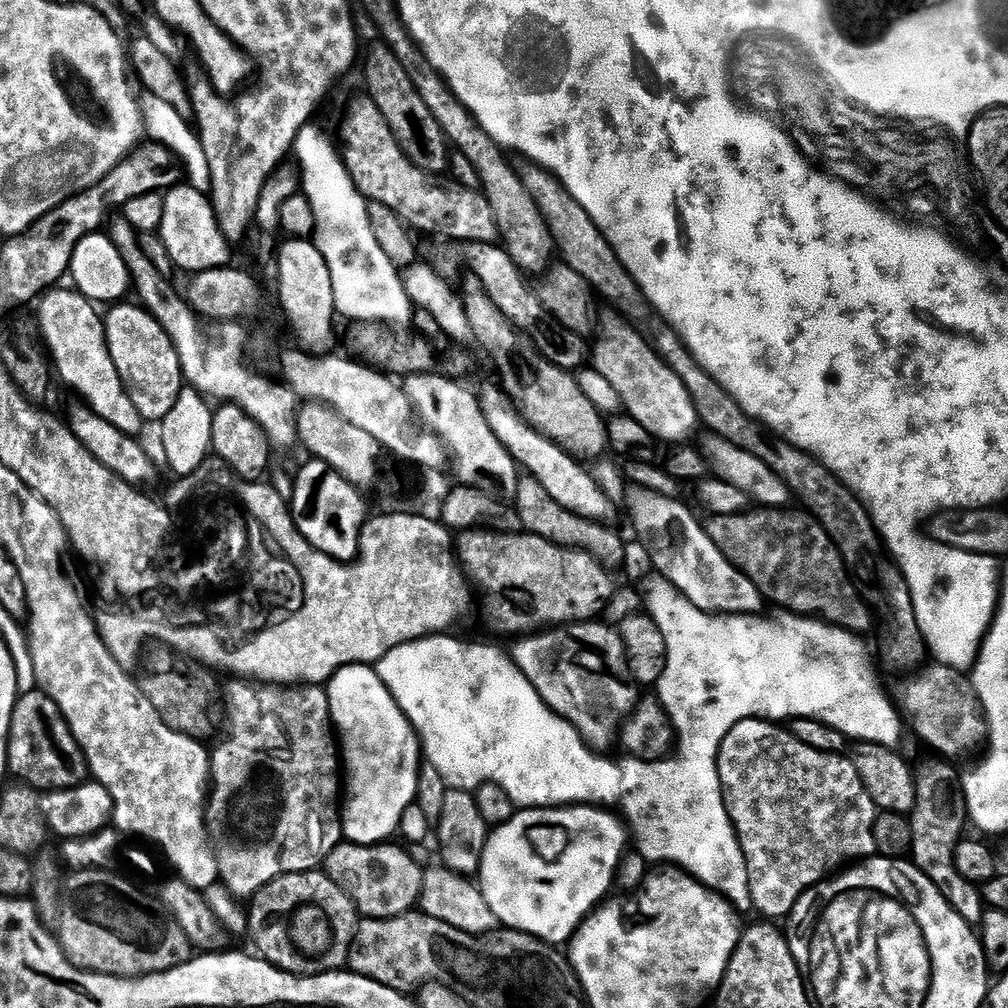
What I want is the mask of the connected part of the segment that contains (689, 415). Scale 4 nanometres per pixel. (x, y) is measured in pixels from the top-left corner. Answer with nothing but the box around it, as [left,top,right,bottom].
[590,318,698,444]

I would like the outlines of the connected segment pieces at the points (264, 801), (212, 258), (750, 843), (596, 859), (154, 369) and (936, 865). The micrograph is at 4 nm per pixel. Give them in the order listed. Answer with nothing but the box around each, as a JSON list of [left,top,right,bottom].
[[204,684,342,898],[159,182,230,274],[716,718,878,918],[478,806,630,946],[104,302,186,422],[910,764,986,926]]

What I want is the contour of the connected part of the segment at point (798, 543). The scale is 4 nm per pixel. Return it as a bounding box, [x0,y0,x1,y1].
[706,506,872,634]

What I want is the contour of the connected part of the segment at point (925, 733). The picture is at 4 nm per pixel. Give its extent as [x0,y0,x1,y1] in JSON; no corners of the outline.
[890,663,986,756]

